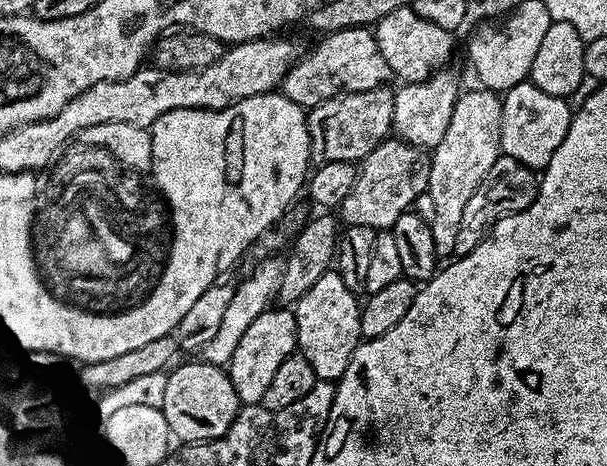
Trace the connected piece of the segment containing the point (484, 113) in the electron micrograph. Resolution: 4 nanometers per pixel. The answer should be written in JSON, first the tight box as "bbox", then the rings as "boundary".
{"bbox":[427,91,504,258],"boundary":[[[461,91],[454,106],[454,114],[450,114],[450,126],[446,129],[446,135],[430,152],[432,165],[427,192],[435,201],[435,219],[431,225],[434,248],[437,257],[440,258],[453,255],[454,245],[458,239],[458,226],[462,226],[462,214],[466,211],[470,197],[474,190],[478,190],[478,186],[482,186],[482,178],[490,174],[490,166],[494,166],[496,159],[502,155],[500,139],[504,101],[495,92],[475,91]]]}

